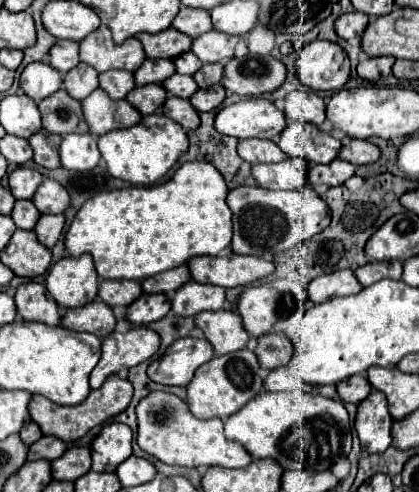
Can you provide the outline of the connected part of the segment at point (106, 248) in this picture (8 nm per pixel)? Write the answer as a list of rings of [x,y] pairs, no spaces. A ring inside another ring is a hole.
[[[187,161],[183,163],[175,175],[163,183],[163,185],[153,185],[153,187],[129,187],[129,189],[115,189],[115,191],[107,191],[107,193],[101,193],[101,195],[95,195],[93,199],[87,199],[83,203],[83,207],[77,211],[67,235],[65,235],[65,247],[69,251],[71,257],[79,257],[83,253],[89,253],[93,255],[93,261],[95,261],[95,269],[97,269],[97,275],[101,279],[135,279],[135,281],[143,281],[147,279],[149,275],[157,275],[165,269],[173,269],[173,267],[179,267],[179,265],[185,265],[187,259],[191,257],[197,257],[197,255],[219,255],[229,243],[231,243],[231,211],[225,203],[227,199],[227,193],[229,189],[225,187],[225,179],[223,175],[209,163],[209,161]]]

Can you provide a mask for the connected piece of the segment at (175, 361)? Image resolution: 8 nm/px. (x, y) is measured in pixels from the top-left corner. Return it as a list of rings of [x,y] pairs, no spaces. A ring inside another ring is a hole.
[[[183,337],[147,367],[147,375],[163,385],[187,385],[197,367],[213,357],[213,347],[207,339]]]

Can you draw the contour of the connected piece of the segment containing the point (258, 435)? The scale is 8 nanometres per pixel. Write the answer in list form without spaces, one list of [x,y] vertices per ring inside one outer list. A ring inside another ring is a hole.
[[[261,391],[241,411],[225,419],[225,437],[241,443],[253,459],[271,457],[283,469],[323,471],[351,451],[351,423],[339,399],[327,399],[305,391]]]

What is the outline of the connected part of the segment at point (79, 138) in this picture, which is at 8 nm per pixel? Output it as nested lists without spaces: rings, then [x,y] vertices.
[[[69,133],[61,141],[61,165],[69,171],[91,171],[101,155],[97,149],[97,137],[91,133]]]

